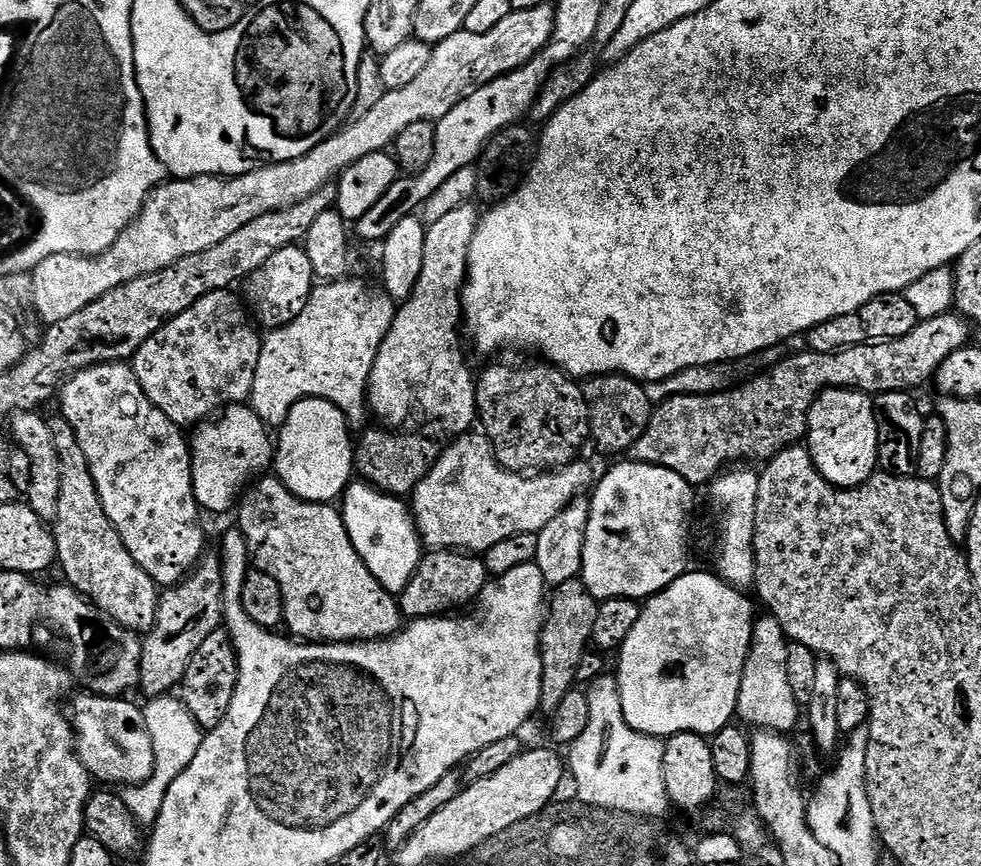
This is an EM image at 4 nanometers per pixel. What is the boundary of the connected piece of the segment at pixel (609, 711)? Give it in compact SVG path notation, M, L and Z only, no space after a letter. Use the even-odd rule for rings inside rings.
M615 675L598 677L595 682L587 685L586 691L590 702L590 722L586 722L586 730L567 749L568 756L566 752L571 779L572 776L576 779L575 795L582 803L588 803L592 807L625 812L637 818L666 815L668 808L670 809L670 801L666 794L666 778L662 774L664 740L659 736L647 736L629 726L622 710L620 687Z

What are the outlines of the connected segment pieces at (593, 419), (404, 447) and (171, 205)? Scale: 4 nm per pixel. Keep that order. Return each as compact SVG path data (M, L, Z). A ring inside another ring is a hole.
M619 373L593 376L582 386L583 397L586 398L589 437L592 444L606 456L627 453L634 442L641 437L649 424L654 405L644 390L644 386L628 376Z
M365 427L354 444L354 468L359 479L387 492L389 496L411 497L418 482L422 482L422 478L426 478L426 474L435 466L438 447L424 436L411 436L408 430L372 427Z
M551 3L534 6L530 10L514 10L494 30L486 30L486 34L470 34L459 32L432 48L432 57L425 70L411 83L401 89L385 91L382 102L377 102L366 114L355 117L345 123L343 129L330 138L326 138L310 154L302 154L302 158L294 158L277 164L263 164L260 168L250 170L241 176L193 176L191 178L172 178L159 184L148 196L142 210L122 230L120 237L100 256L75 256L74 254L54 254L33 268L30 275L34 292L32 305L36 314L45 325L63 322L73 314L78 314L82 306L90 306L102 294L122 286L126 281L151 272L162 270L166 266L174 266L174 262L182 262L182 258L190 258L190 254L202 254L202 250L210 250L210 246L218 246L222 238L230 238L230 234L242 230L249 222L254 222L262 214L270 214L274 210L288 208L292 204L302 202L314 194L323 184L331 184L346 171L358 158L366 158L366 154L374 154L391 149L395 145L398 134L406 130L413 122L431 120L437 122L450 110L466 99L473 89L488 84L492 79L506 75L516 68L531 62L548 44L555 30L556 9Z

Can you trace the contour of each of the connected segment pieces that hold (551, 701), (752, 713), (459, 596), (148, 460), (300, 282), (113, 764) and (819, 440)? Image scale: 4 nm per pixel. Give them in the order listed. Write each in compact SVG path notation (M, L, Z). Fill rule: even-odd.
M583 579L562 582L551 589L546 615L540 629L540 657L542 658L542 694L539 711L551 714L562 706L562 698L577 687L578 662L589 651L598 602L590 594Z
M764 614L761 620L759 617L753 623L752 645L746 658L736 706L736 716L744 719L745 725L753 724L753 729L788 734L799 720L801 723L802 706L794 698L794 690L790 690L790 678L786 674L789 643L788 635L771 614Z
M454 548L425 551L420 557L420 565L414 578L410 578L406 590L398 593L401 613L409 621L427 620L429 616L451 613L455 604L464 604L467 600L479 601L489 579L483 555Z
M128 362L96 364L73 372L59 389L59 400L59 411L75 430L78 446L82 446L82 454L86 454L90 474L94 474L102 510L106 510L106 518L114 522L114 530L118 530L134 562L138 562L158 586L171 586L184 579L205 555L206 548L204 528L200 525L202 509L194 498L192 485L192 453L189 441L180 433L183 432L181 425L170 422L170 418L144 396Z
M299 245L284 247L268 258L263 266L248 276L242 291L245 303L253 319L266 330L288 325L305 309L309 294L315 287L316 279L310 258Z
M80 694L70 708L72 731L76 734L76 753L80 756L82 766L91 774L93 781L104 786L127 786L144 784L154 774L154 745L150 731L147 730L144 708L139 704L131 704L128 698L111 696L94 696Z
M828 388L808 411L806 447L817 470L836 488L857 488L878 468L878 422L873 401L853 388Z

